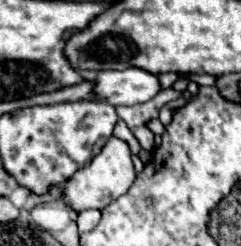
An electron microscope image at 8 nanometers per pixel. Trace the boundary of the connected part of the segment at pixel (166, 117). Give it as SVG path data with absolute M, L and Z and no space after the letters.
M183 97L180 99L176 99L176 101L171 101L170 103L167 103L160 109L160 115L159 119L162 122L162 124L167 125L172 121L172 108L179 107L180 105L184 105L185 100Z

